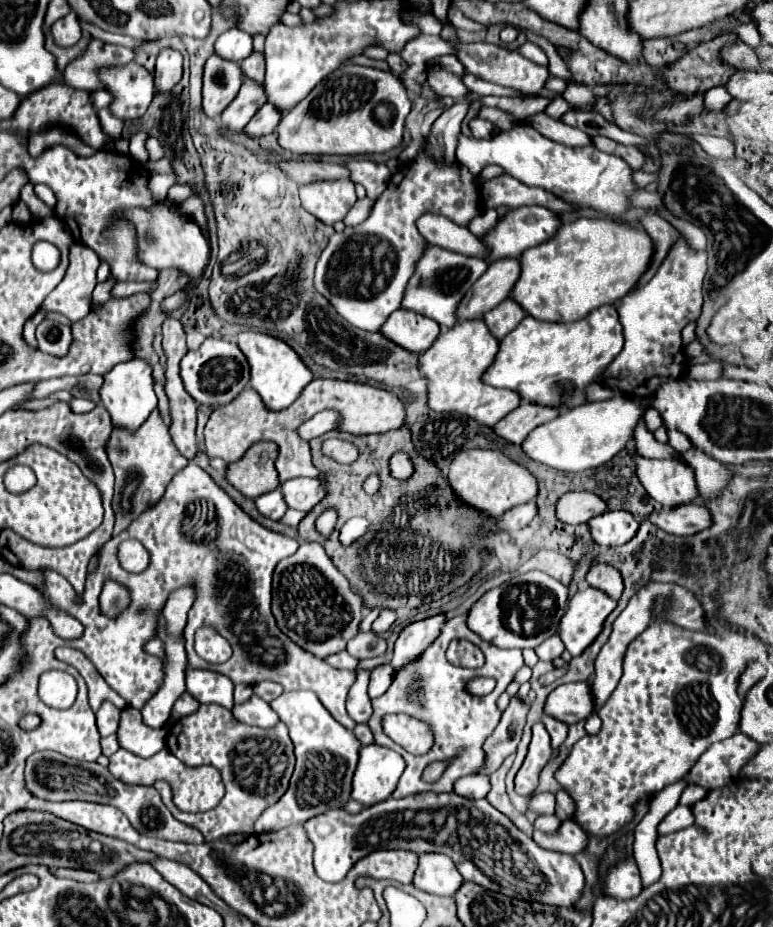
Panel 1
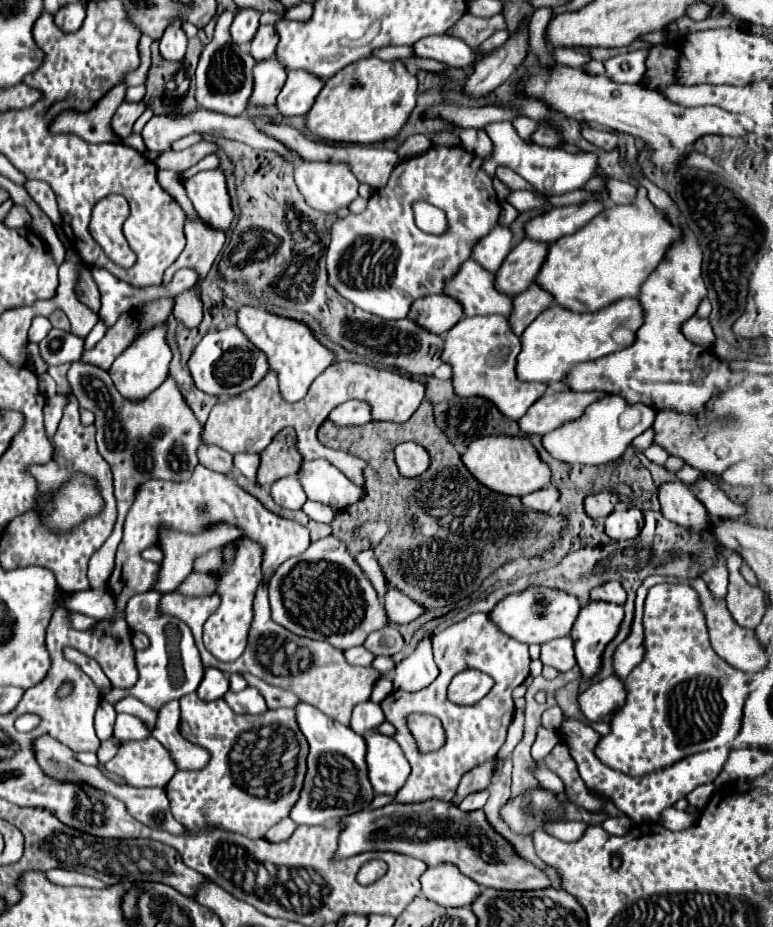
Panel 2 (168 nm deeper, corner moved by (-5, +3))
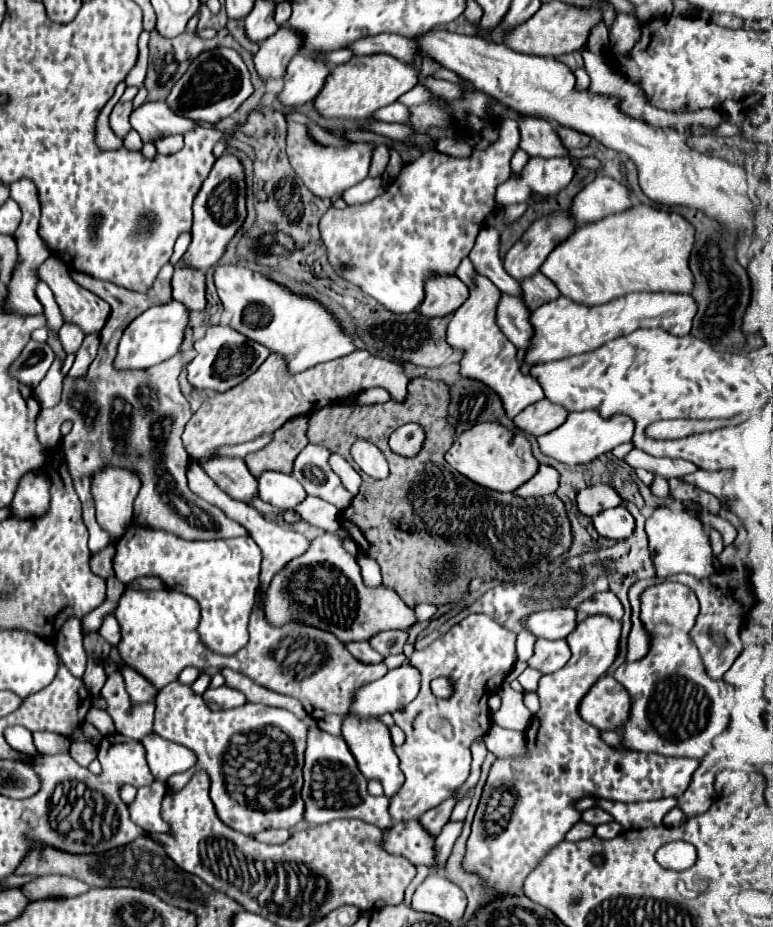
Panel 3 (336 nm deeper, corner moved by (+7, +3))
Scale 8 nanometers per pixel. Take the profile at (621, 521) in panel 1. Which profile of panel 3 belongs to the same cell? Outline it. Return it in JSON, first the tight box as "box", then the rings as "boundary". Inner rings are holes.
{"box":[594,505,634,541],"boundary":[[[620,505],[620,507],[598,513],[594,517],[594,527],[602,537],[620,541],[634,533],[634,517],[630,515],[630,511],[624,505]]]}

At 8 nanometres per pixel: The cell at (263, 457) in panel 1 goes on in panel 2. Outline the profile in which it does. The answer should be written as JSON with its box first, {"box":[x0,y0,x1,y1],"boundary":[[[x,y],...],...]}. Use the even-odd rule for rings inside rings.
{"box":[256,427,302,487],"boundary":[[[286,427],[260,453],[260,467],[256,473],[256,481],[260,487],[272,485],[274,481],[278,481],[282,477],[290,477],[290,475],[298,473],[298,469],[302,465],[302,457],[296,451],[294,443],[296,443],[294,429]]]}

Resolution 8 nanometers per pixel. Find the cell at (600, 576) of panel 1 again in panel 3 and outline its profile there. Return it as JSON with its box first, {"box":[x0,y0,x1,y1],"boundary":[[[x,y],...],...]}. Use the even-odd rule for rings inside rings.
{"box":[578,593,624,621],"boundary":[[[596,593],[594,597],[586,599],[580,607],[578,607],[578,617],[590,617],[590,615],[608,615],[610,619],[620,621],[624,611],[622,611],[622,603],[618,601],[618,597],[614,597],[614,593]]]}

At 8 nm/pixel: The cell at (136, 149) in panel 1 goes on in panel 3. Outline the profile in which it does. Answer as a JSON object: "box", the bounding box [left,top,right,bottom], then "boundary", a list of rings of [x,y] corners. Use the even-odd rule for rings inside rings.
{"box":[130,101,196,143],"boundary":[[[146,101],[130,116],[132,129],[140,133],[144,143],[154,143],[160,137],[168,135],[184,135],[186,131],[196,127],[196,121],[176,115],[164,101]]]}

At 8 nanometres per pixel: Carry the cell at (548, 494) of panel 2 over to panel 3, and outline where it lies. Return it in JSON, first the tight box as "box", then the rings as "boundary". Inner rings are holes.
{"box":[516,465,560,497],"boundary":[[[540,465],[538,473],[526,481],[516,493],[518,497],[542,497],[542,495],[550,495],[558,489],[558,477],[560,473],[550,467],[550,465]]]}

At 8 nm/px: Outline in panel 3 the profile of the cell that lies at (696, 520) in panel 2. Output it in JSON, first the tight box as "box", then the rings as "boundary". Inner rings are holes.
{"box":[646,507,720,579],"boundary":[[[660,507],[646,521],[646,533],[650,539],[650,555],[654,561],[656,577],[664,579],[676,573],[688,573],[694,577],[710,577],[720,569],[718,559],[712,553],[710,539],[702,527],[702,523],[684,509],[666,509]]]}

